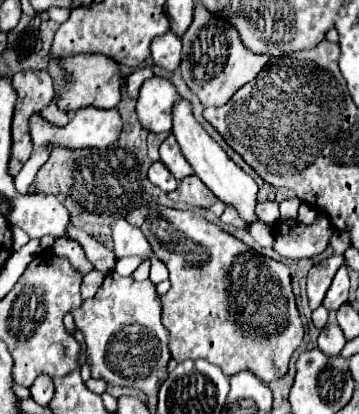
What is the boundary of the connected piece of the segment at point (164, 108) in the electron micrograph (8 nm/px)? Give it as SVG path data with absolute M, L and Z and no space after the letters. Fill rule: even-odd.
M159 76L143 82L137 98L137 116L147 132L171 132L171 106L175 104L175 86Z

